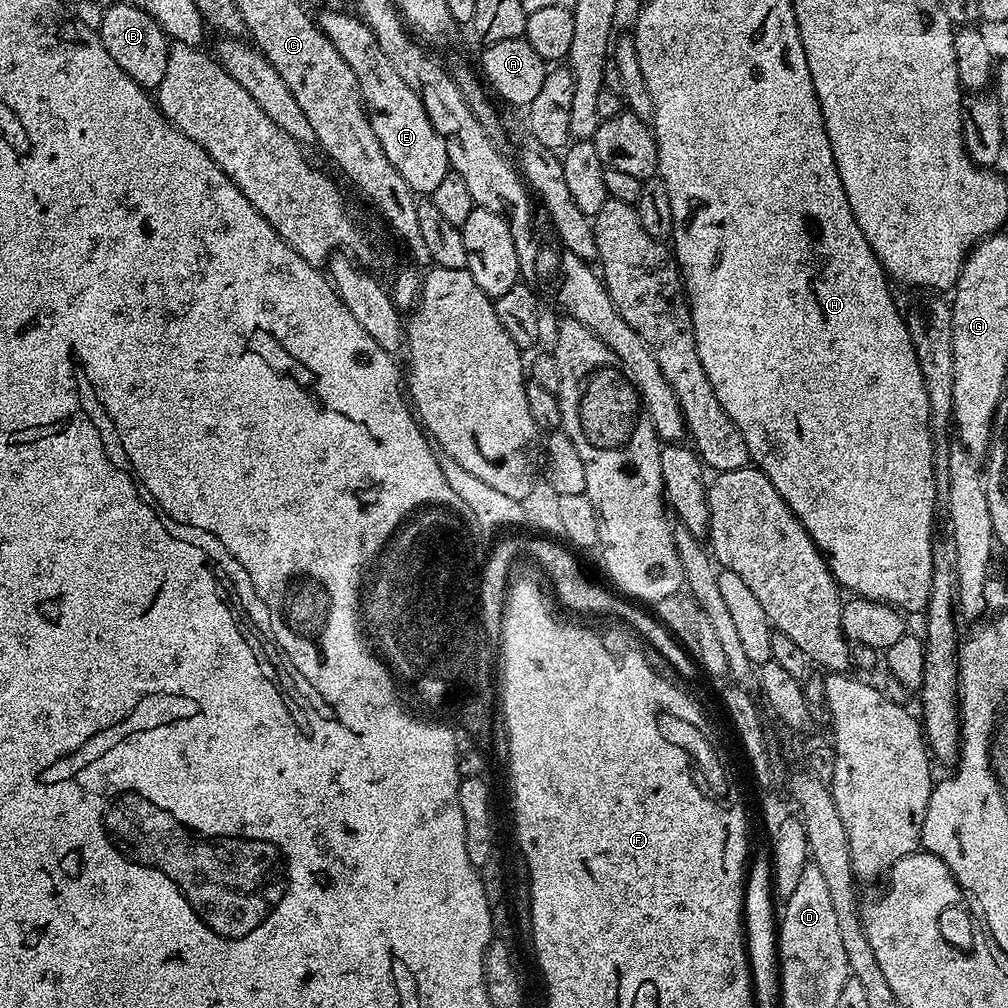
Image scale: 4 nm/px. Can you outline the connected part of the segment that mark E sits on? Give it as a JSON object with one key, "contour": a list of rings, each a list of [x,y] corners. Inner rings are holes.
{"contour":[[[348,12],[322,13],[318,16],[320,29],[326,38],[330,38],[330,42],[334,42],[334,50],[346,58],[350,70],[354,70],[354,78],[358,78],[360,83],[360,97],[368,112],[368,121],[378,142],[382,142],[382,150],[386,158],[390,158],[394,170],[406,178],[413,192],[431,194],[450,171],[446,142],[438,130],[430,126],[430,118],[422,106],[419,91],[413,85],[402,82],[398,70],[394,70],[386,54],[382,54],[378,38],[374,38],[370,26],[366,26],[359,16]]]}

